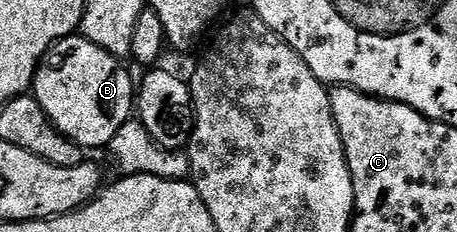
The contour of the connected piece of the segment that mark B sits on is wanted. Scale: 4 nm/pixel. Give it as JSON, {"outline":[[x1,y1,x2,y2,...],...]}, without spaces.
{"outline":[[80,36,60,38,38,64,31,93,56,130,92,152,96,146,108,147,115,132,134,113,135,78,121,66,122,59,99,48,99,44,91,44,91,40]]}

